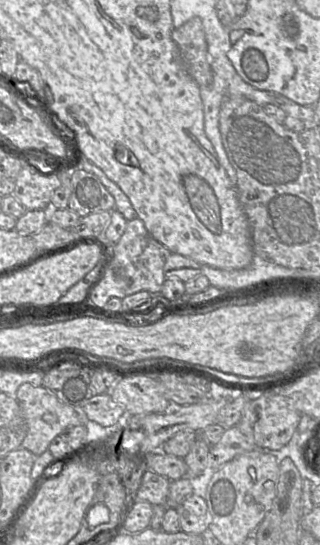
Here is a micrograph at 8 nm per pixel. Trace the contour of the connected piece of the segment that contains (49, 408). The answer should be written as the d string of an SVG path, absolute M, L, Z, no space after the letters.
M24 383L19 386L16 392L16 399L20 405L26 425L26 435L21 447L30 451L34 456L44 453L51 441L66 428L86 425L89 421L81 407L73 407L61 402L44 386L34 386L30 383Z

